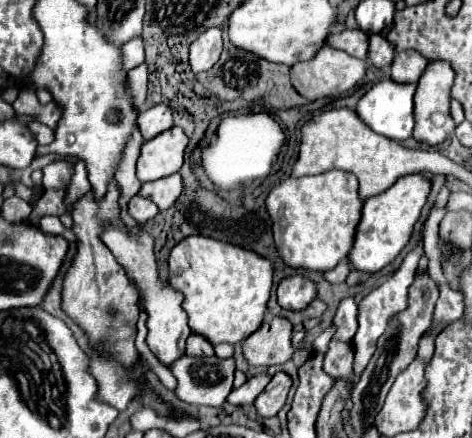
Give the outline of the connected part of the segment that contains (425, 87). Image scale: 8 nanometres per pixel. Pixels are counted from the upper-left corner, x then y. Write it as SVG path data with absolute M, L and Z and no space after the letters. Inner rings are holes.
M445 60L429 62L423 76L419 78L415 92L415 132L413 138L417 142L437 146L443 144L449 136L455 134L455 122L451 116L451 86L455 80L455 70Z

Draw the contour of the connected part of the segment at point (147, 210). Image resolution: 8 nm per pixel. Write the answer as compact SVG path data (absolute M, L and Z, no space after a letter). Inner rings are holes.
M135 196L135 198L129 202L129 214L131 214L141 226L143 226L147 220L151 220L157 212L159 212L157 204L153 204L149 198Z

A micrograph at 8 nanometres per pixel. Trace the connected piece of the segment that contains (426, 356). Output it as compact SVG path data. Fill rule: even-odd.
M437 332L421 338L421 342L419 342L419 356L421 356L423 360L431 360L433 348L435 348L435 336L437 336Z

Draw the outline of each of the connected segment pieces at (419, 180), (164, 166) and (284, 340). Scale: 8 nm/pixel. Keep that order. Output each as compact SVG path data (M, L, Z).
M415 172L415 174L405 174L403 178L399 178L383 194L377 194L365 200L363 218L357 226L355 244L349 254L349 262L355 270L379 272L381 268L385 268L399 256L399 252L409 244L413 226L417 224L421 216L421 208L427 202L429 190L431 190L431 178L427 178L421 172Z
M179 126L143 142L137 160L137 178L141 182L151 182L179 172L187 146L189 138Z
M273 318L271 322L263 322L259 332L253 332L245 342L243 342L243 354L249 364L253 366L273 366L273 364L285 364L293 356L293 346L291 346L291 332L293 326L287 318Z

